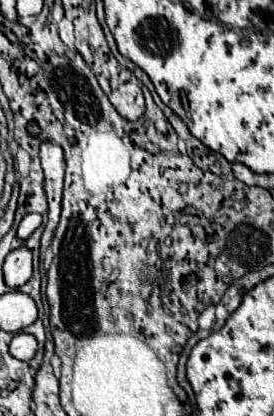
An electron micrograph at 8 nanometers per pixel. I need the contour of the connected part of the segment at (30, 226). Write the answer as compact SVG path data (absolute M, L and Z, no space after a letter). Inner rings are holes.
M38 213L26 215L26 217L22 219L20 227L18 227L18 237L20 237L20 239L28 239L28 237L40 227L40 223L42 223L42 217L40 217Z

